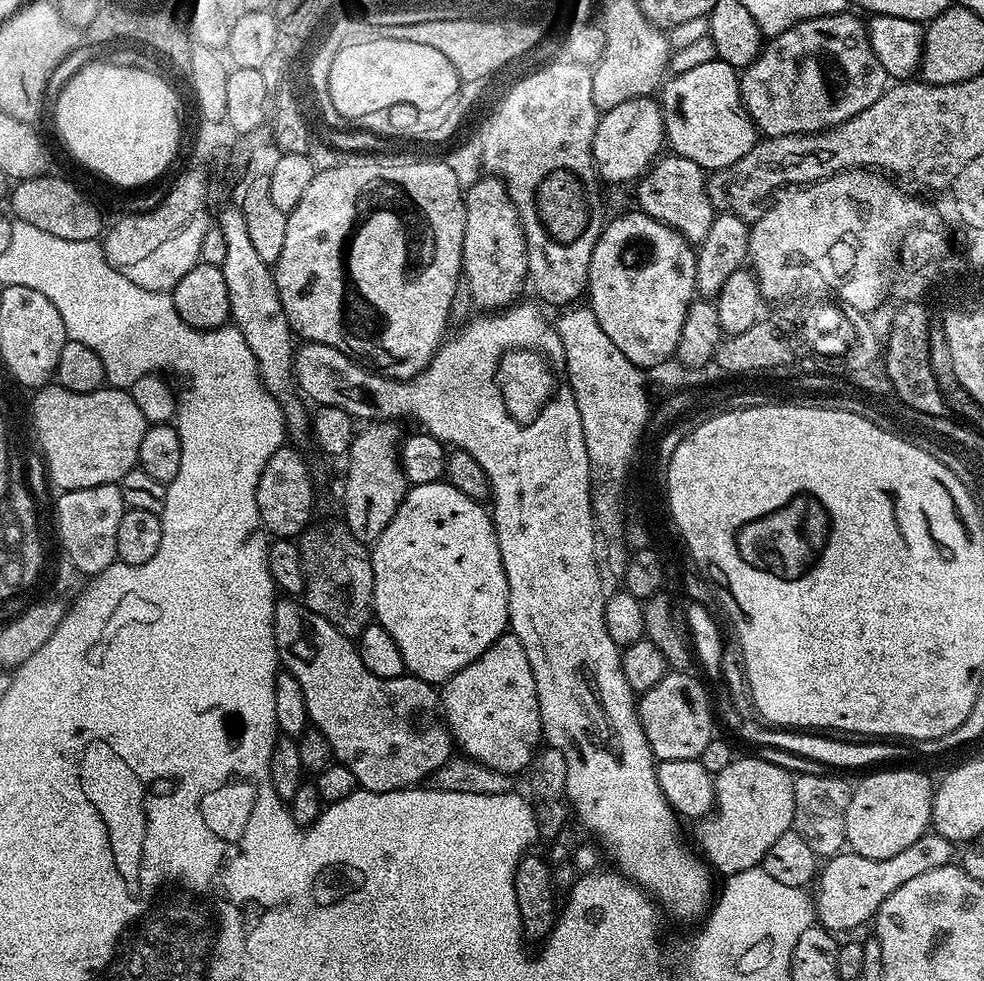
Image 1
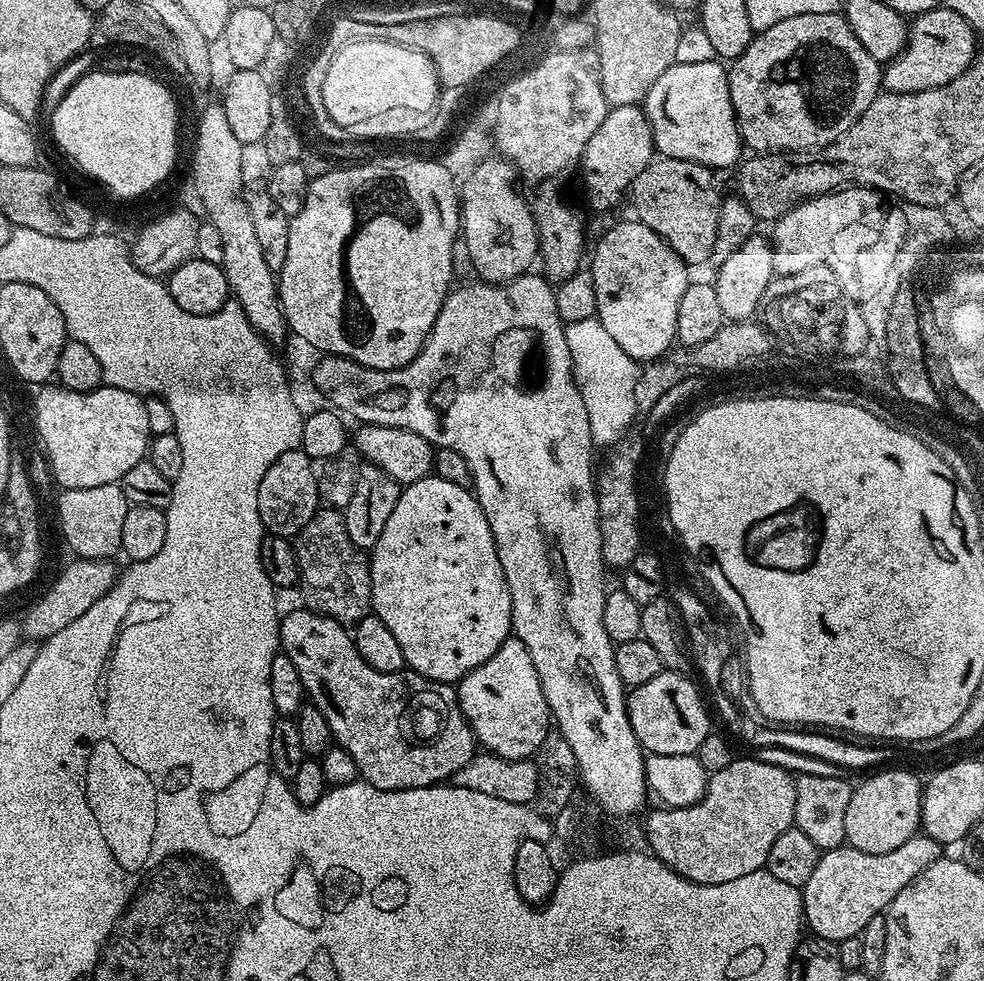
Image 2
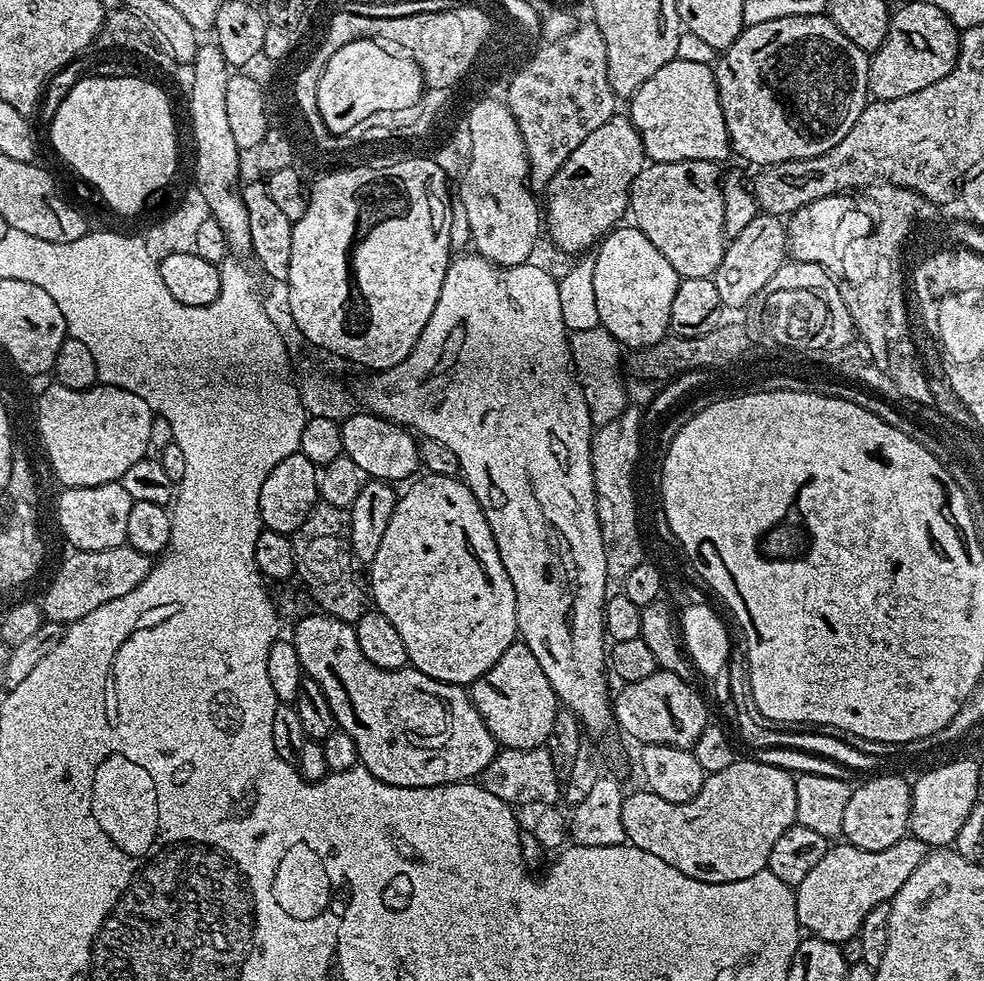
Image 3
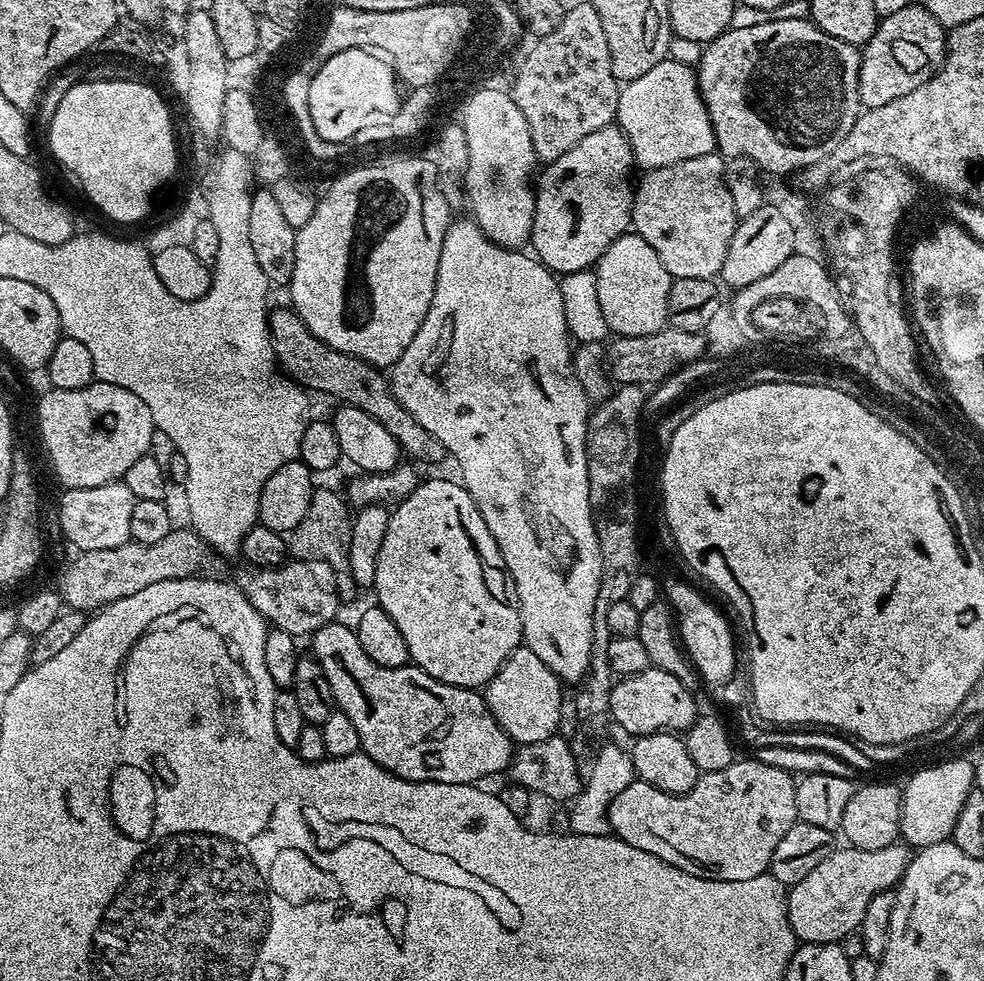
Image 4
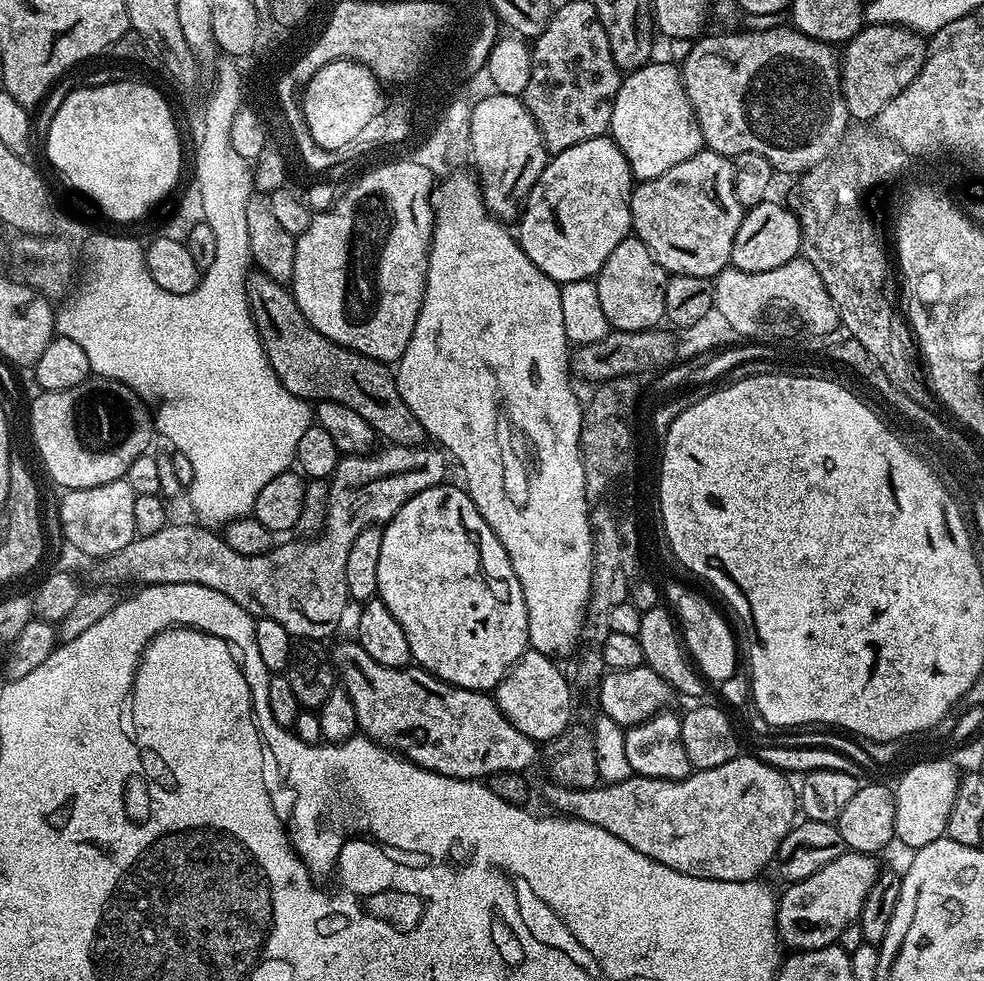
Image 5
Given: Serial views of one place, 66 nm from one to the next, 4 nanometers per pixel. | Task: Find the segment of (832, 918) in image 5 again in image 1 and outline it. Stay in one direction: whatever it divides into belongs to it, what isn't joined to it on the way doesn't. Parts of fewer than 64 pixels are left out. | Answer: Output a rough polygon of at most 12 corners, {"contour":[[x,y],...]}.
{"contour":[[931,830],[891,858],[825,859],[814,916],[833,934],[860,928],[906,882],[953,861]]}

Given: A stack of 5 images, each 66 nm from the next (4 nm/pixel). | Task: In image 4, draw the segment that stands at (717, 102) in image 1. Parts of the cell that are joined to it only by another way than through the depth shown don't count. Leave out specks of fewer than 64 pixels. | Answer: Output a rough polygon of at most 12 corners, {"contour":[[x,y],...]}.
{"contour":[[665,58],[621,87],[641,169],[717,151],[697,73]]}

